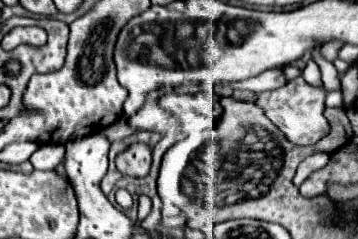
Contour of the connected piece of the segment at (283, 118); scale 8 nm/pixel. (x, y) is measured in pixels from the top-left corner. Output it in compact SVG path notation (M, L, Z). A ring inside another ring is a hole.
M294 78L288 84L284 84L282 88L276 90L268 90L268 92L260 92L256 94L254 104L260 106L266 114L266 118L292 142L298 146L312 146L318 140L322 140L328 134L328 122L322 116L324 112L324 96L326 90L324 88L314 88L310 86L304 78Z

